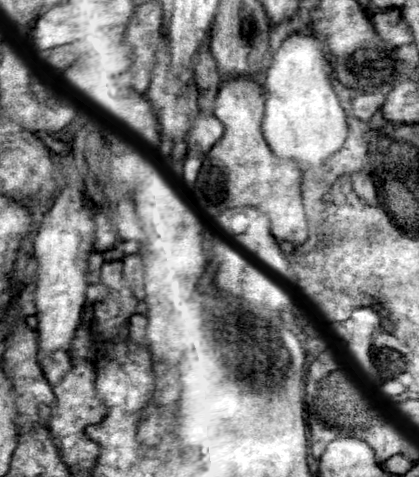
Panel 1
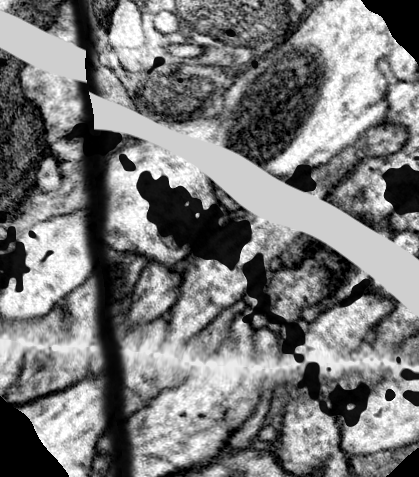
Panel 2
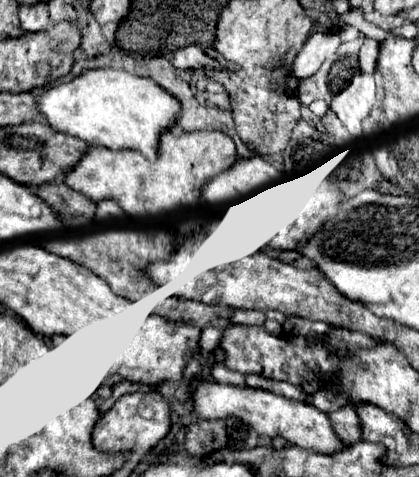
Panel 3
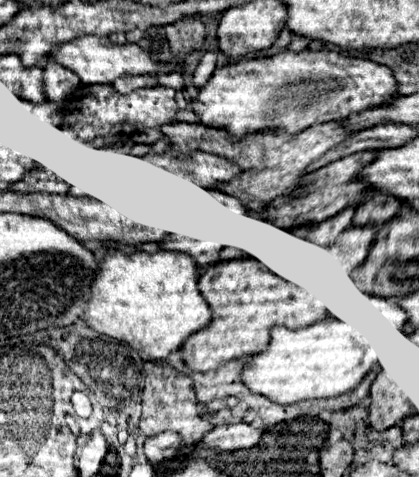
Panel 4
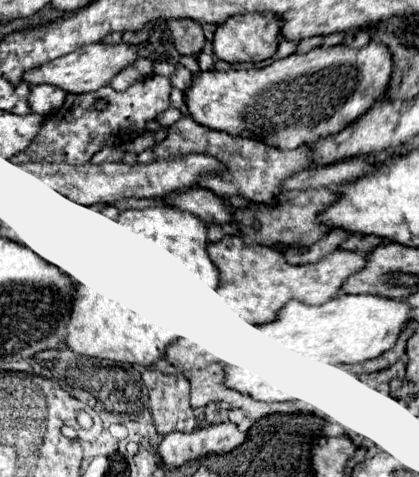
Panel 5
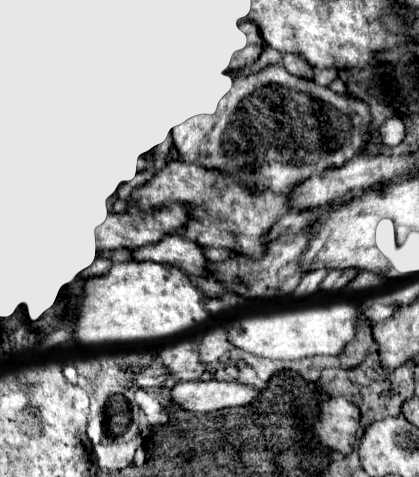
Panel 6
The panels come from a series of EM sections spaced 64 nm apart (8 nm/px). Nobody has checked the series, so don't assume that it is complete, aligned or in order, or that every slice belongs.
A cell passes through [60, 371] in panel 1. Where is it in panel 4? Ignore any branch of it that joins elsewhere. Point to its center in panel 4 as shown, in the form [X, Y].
[58, 85]

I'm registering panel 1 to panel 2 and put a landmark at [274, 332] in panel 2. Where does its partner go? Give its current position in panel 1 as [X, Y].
[101, 251]

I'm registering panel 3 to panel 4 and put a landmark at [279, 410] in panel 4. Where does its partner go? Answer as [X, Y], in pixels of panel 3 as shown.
[162, 69]

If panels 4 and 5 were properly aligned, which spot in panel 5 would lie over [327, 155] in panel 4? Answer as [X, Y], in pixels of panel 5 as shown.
[314, 175]

